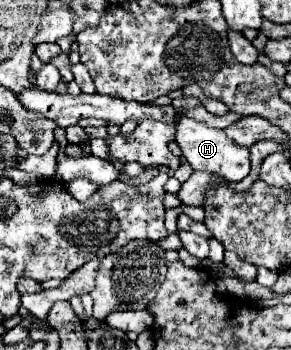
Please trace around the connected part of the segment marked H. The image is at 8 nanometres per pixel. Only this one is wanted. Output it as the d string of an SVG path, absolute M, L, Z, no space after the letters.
M184 116L176 124L176 142L178 142L182 154L186 156L186 160L190 162L190 166L194 170L212 172L212 174L216 174L228 182L240 182L250 172L248 148L238 148L238 144L232 144L232 140L228 140L228 136L224 136L224 130L208 128L206 124Z

